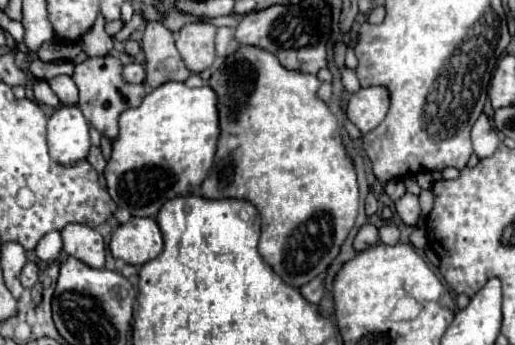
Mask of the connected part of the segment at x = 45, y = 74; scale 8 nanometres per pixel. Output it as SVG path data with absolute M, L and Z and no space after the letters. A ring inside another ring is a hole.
M37 59L34 60L34 77L50 80L60 74L71 76L74 69L73 65L74 64L69 61L57 65L55 63L47 63Z

